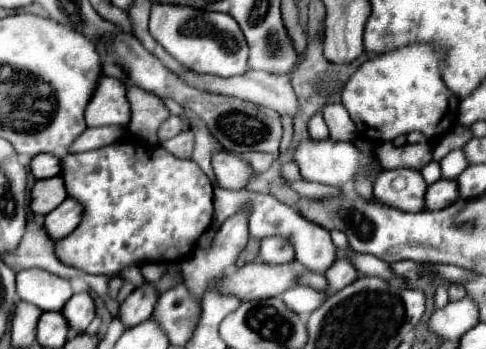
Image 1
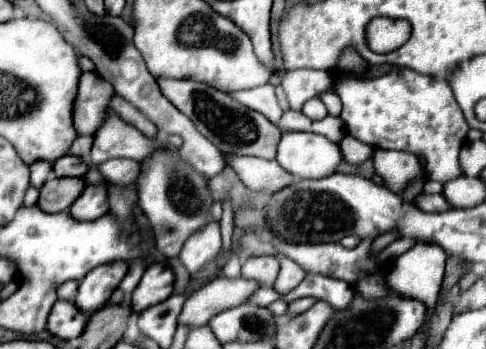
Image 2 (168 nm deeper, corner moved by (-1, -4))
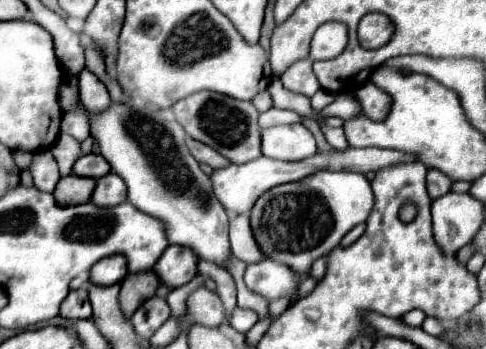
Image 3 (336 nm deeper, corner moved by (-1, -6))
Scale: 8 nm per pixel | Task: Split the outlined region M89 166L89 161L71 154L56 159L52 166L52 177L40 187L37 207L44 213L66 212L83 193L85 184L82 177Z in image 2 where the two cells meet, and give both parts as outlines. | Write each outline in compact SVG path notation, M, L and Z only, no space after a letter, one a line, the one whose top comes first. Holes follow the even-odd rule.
M71 154L63 155L53 162L52 177L82 178L89 169L89 161Z
M50 177L43 186L37 200L37 207L44 213L67 211L83 193L85 184L82 178Z

